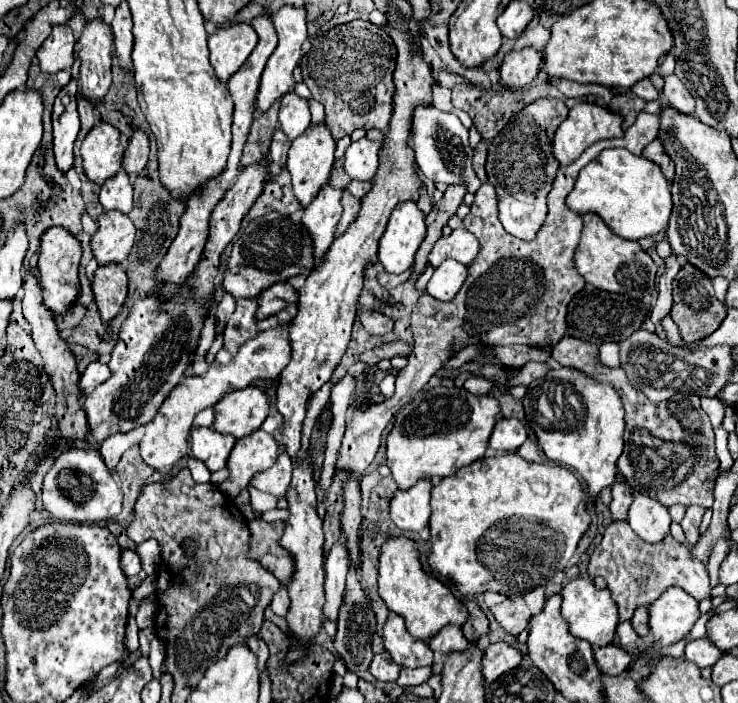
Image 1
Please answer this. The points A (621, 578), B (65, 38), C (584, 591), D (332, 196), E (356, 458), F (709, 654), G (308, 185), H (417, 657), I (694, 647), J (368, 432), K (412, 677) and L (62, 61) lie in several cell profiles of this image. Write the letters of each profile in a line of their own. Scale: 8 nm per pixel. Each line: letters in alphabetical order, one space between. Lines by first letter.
A
B L
C
D
E J
F I
G
H
K

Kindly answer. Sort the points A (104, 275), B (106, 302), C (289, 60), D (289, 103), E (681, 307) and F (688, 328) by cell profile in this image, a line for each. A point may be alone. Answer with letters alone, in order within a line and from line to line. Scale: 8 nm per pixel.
A B
C
D
E F

